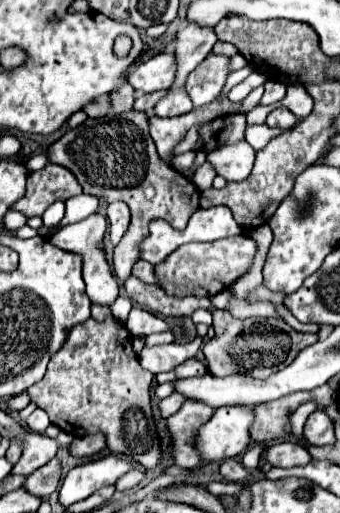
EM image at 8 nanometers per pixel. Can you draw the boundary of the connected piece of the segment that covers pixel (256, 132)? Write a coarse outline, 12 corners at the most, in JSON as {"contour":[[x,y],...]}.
{"contour":[[247,125],[245,139],[259,151],[281,129]]}

